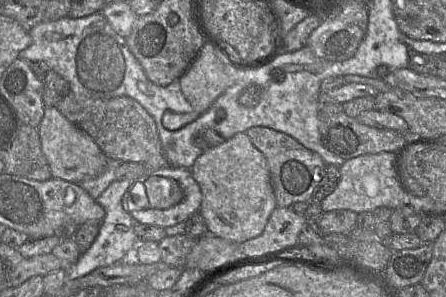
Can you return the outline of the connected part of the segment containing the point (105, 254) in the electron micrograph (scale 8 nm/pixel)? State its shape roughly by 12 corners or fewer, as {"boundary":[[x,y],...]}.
{"boundary":[[109,159],[78,183],[105,209],[91,247],[67,280],[133,258],[140,240],[123,196],[138,178],[116,180]]}

